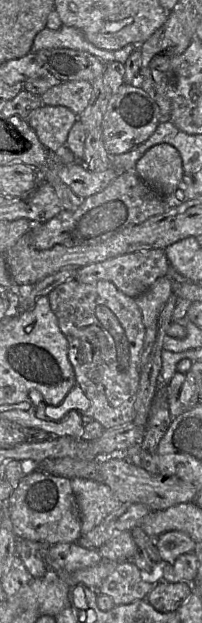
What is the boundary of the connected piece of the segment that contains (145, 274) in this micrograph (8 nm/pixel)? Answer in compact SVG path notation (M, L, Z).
M151 249L124 254L103 262L79 268L75 279L84 284L109 281L125 295L137 298L145 293L158 279L170 275L170 264L163 249Z

